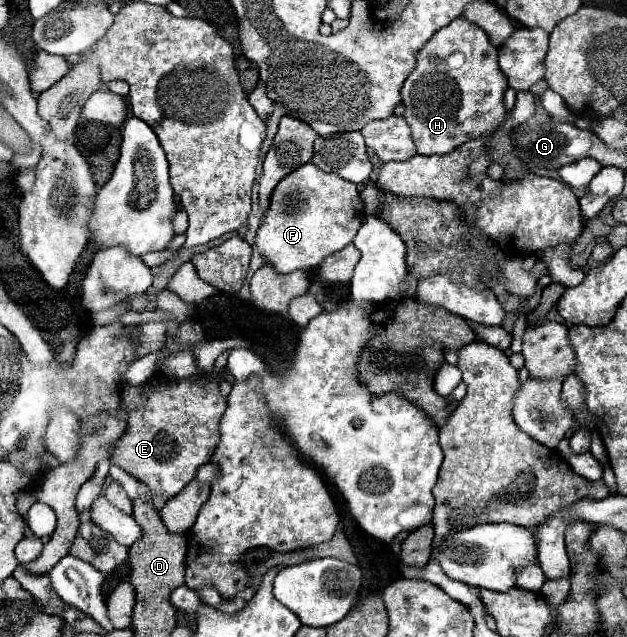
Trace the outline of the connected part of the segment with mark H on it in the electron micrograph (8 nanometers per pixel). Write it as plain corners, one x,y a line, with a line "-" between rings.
455,18
451,24
431,36
419,50
417,66
403,84
401,96
405,120
413,130
417,154
449,154
465,142
495,132
507,118
503,94
507,78
497,64
497,48
491,46
487,34
467,22

